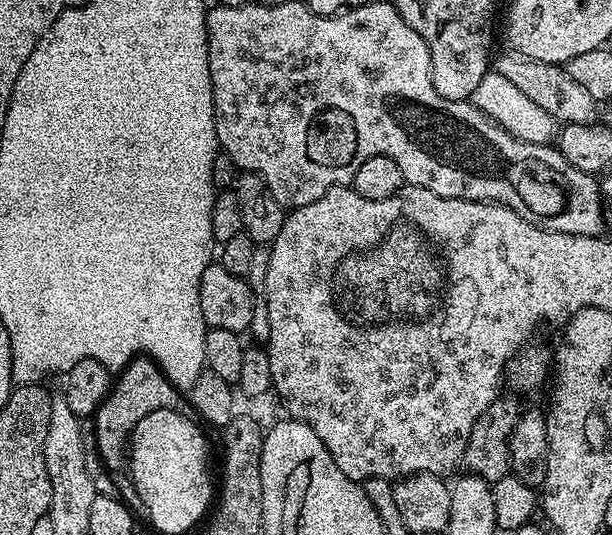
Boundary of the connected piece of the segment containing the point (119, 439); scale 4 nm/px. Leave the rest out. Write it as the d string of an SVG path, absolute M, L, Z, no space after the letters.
M150 358L131 360L114 377L111 390L104 398L103 405L94 414L95 433L93 433L93 439L95 441L96 453L103 459L103 464L108 470L116 470L115 468L121 467L122 464L124 467L129 460L128 448L131 431L135 429L137 422L141 422L141 418L145 418L145 414L153 414L153 410L173 410L174 412L186 413L188 408L188 397L180 389L171 385L169 378L154 360Z

